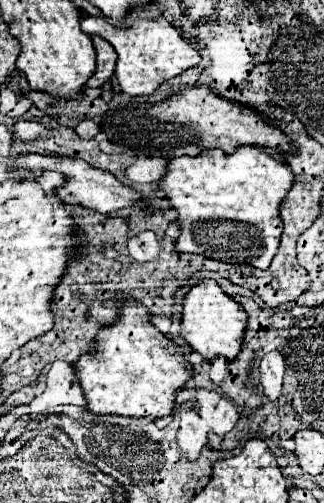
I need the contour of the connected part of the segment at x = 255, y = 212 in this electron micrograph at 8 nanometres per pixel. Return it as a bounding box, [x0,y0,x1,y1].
[158,145,294,269]

